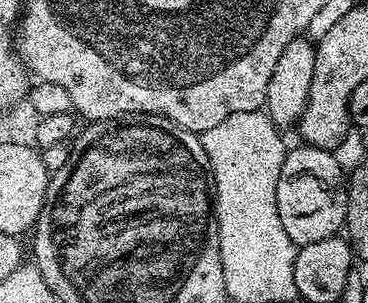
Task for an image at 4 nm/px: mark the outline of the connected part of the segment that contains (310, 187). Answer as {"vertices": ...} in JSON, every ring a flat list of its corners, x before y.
{"vertices":[[309,146,291,147,284,158,284,166,280,166,280,182,276,182,276,210,280,214,280,226,288,238,296,246,320,242,320,238,339,235,346,222,346,194,348,180,342,176,342,168,333,151,328,148,312,148]]}

